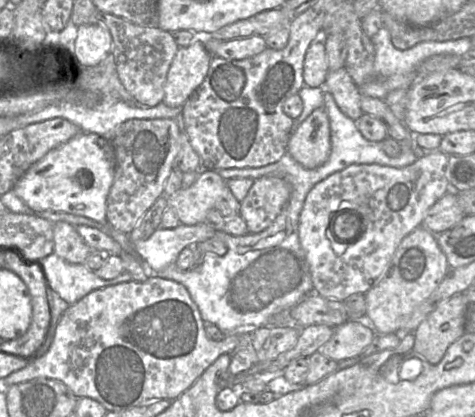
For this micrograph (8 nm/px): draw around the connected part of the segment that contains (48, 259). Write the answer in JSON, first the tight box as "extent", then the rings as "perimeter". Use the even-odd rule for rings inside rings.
{"extent":[40,252,133,305],"perimeter":[[[54,252],[40,259],[48,286],[69,305],[82,299],[90,292],[119,283],[133,280],[131,274],[124,271],[114,279],[102,279],[85,264],[72,264]]]}

